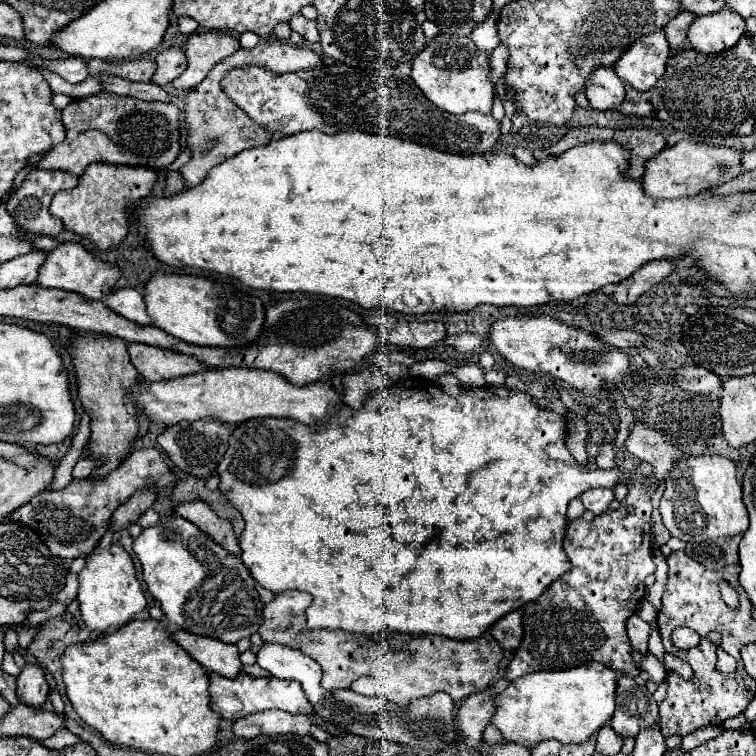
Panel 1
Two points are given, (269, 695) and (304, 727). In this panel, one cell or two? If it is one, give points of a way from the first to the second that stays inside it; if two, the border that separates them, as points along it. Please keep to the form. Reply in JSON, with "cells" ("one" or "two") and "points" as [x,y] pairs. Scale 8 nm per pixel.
{"cells":"two","points":[[233,721],[243,718],[244,716],[255,714],[256,712],[268,711],[271,709],[283,710],[284,712],[289,712],[290,714],[313,715]]}

